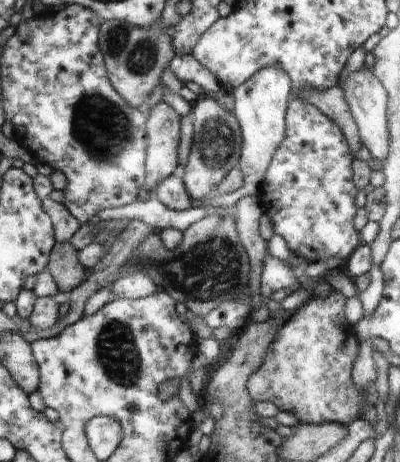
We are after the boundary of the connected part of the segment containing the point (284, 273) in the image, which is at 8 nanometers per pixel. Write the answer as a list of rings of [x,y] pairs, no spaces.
[[[268,252],[264,258],[263,274],[261,275],[261,296],[263,300],[269,301],[273,293],[284,287],[293,287],[294,292],[298,292],[301,286],[287,263],[273,257]]]

